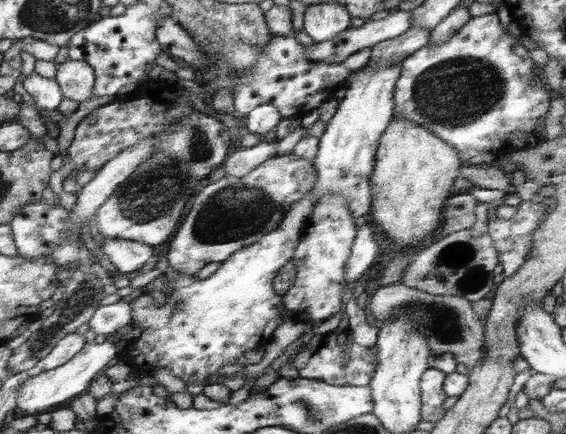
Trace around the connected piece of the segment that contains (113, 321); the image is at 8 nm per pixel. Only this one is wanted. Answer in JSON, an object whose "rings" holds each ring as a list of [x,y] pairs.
{"rings":[[[116,302],[108,306],[100,306],[87,323],[99,340],[112,337],[122,326],[133,323],[133,304]]]}

